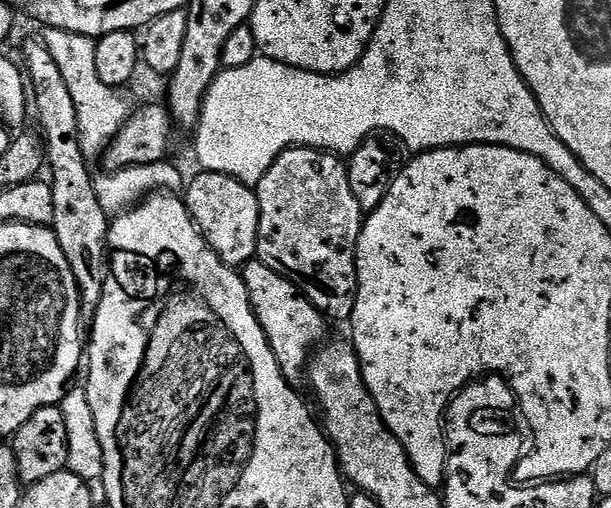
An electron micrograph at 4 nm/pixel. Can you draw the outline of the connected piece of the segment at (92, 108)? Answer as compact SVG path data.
M45 29L43 40L45 46L52 49L55 63L59 63L59 71L63 71L63 79L67 79L71 99L75 99L81 149L86 158L100 158L110 141L113 140L113 136L127 123L131 104L129 105L128 99L121 94L124 92L120 88L103 83L103 79L99 79L99 71L95 68L97 41L94 38L58 29Z

